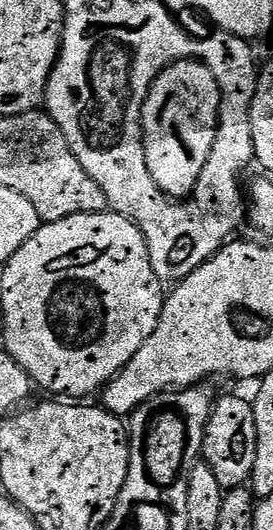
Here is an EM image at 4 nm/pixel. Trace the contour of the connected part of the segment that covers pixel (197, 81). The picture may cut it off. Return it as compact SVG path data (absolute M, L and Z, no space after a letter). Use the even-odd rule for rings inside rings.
M199 59L175 61L173 65L166 66L156 77L155 83L148 88L148 97L144 100L142 111L144 158L154 183L158 183L161 191L169 197L187 198L201 184L206 159L210 159L210 151L214 147L220 124L221 100L220 83L215 72Z

